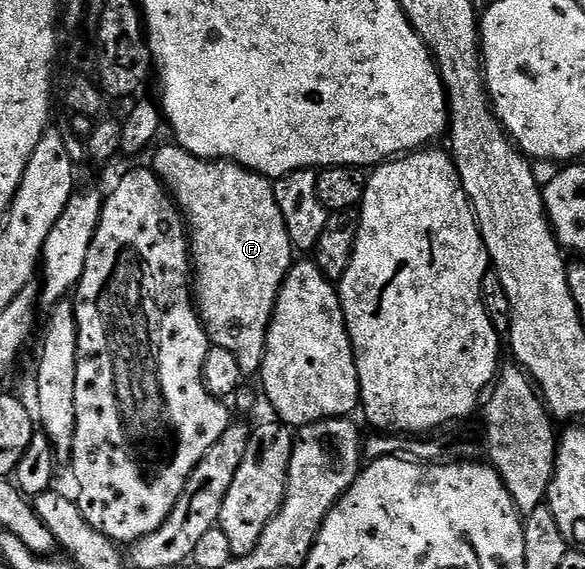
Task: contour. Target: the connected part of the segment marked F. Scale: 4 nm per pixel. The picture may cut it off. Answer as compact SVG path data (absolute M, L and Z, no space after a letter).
M169 144L164 146L150 162L156 177L164 183L169 194L172 195L185 223L187 233L190 235L190 270L194 275L194 305L196 313L200 315L200 322L204 326L204 331L208 334L208 340L211 345L218 348L226 348L226 352L231 352L234 360L238 360L238 368L241 375L252 376L259 375L260 365L266 352L266 336L268 335L268 325L272 319L272 313L278 300L278 292L286 280L288 270L294 264L294 247L290 236L286 232L286 220L282 220L282 211L278 209L278 200L274 196L274 185L262 174L256 174L252 170L247 170L245 166L239 166L237 162L226 162L223 160L213 160L211 158L199 158L190 152L186 152L180 146Z

